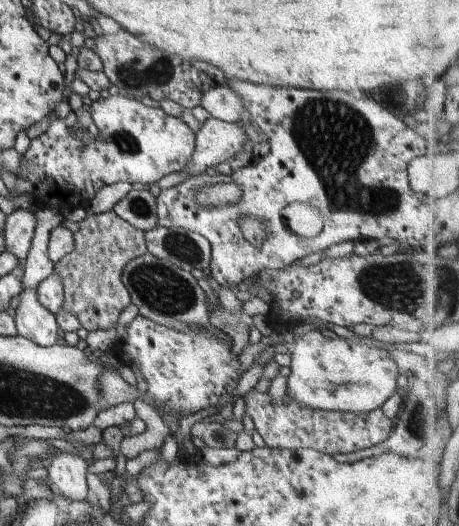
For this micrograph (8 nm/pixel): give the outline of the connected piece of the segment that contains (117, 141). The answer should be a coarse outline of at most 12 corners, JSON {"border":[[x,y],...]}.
{"border":[[127,95],[87,107],[98,140],[64,119],[30,140],[16,197],[44,174],[66,200],[149,185],[192,160],[182,117]]}

